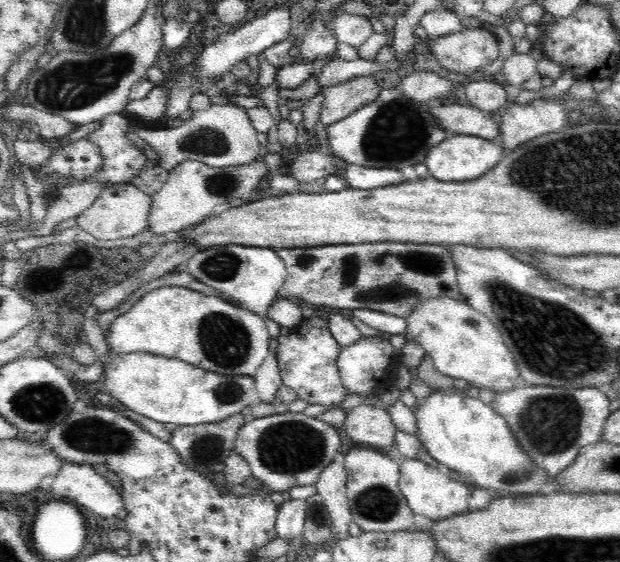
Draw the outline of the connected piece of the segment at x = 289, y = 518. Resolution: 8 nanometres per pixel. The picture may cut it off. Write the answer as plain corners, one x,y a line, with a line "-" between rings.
306,499
281,502
276,519
276,534
286,541
302,538
306,522

